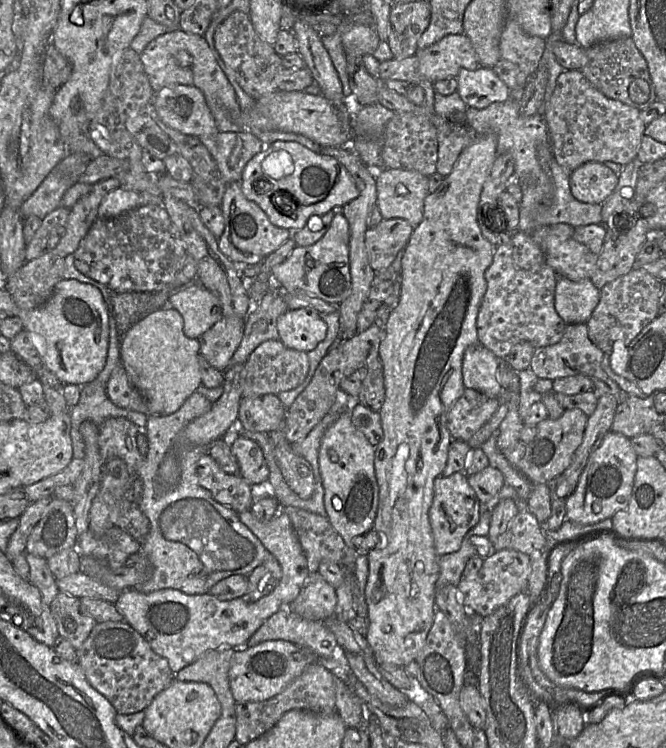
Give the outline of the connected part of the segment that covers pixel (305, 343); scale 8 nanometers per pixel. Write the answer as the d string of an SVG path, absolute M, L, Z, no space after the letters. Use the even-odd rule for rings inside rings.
M311 308L287 310L278 317L279 340L290 349L309 352L322 342L327 334L327 324L321 314Z

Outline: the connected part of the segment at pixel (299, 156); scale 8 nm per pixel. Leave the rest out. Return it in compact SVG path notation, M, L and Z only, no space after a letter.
M275 141L266 145L247 163L239 182L244 196L258 204L273 225L289 229L291 234L305 227L311 216L319 216L322 221L321 215L333 207L346 205L359 195L354 179L338 160L293 141Z

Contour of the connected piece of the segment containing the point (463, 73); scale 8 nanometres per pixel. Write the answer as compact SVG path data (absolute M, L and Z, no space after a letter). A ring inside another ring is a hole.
M461 68L456 80L456 92L469 107L484 109L494 102L503 102L510 97L510 89L492 68Z

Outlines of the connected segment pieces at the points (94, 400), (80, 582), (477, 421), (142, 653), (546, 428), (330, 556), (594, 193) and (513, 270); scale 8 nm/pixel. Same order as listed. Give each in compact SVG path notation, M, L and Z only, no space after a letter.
M111 317L109 318L109 326L110 326L110 341L109 341L109 349L108 349L108 356L105 362L105 365L101 372L97 375L97 377L82 386L81 392L80 392L80 398L76 405L71 407L71 429L70 429L70 436L72 440L72 447L73 447L73 457L78 459L83 459L85 455L85 443L80 431L80 427L83 422L85 421L91 421L95 423L97 426L101 426L105 420L108 418L116 418L116 417L123 417L134 423L138 427L144 427L148 422L148 416L120 408L116 406L107 396L106 394L106 386L107 382L110 378L110 375L114 368L122 363L121 361L121 355L120 355L120 347L119 347L119 336L117 334L117 328L116 328L116 322Z
M82 572L57 579L56 586L60 592L65 592L79 599L101 599L116 604L120 596L119 591L99 583Z
M465 388L447 416L447 428L453 440L467 442L494 414L499 406L496 397Z
M124 620L97 623L77 653L78 664L90 685L106 697L120 714L145 710L175 677L168 661L156 654Z
M567 409L558 419L546 418L536 425L537 433L526 445L524 457L517 468L532 484L547 483L561 474L571 463L583 440L588 416L580 409Z
M282 507L290 517L310 574L317 574L322 561L351 568L357 557L355 550L348 547L339 533L325 516L297 507Z
M587 162L570 173L570 188L575 199L583 203L603 204L614 192L619 176L600 162Z
M518 229L508 243L496 247L493 261L485 271L487 290L477 315L479 343L493 352L497 358L502 359L520 342L528 342L535 348L559 342L567 324L555 310L557 278L555 271L546 263L542 249L527 232Z

